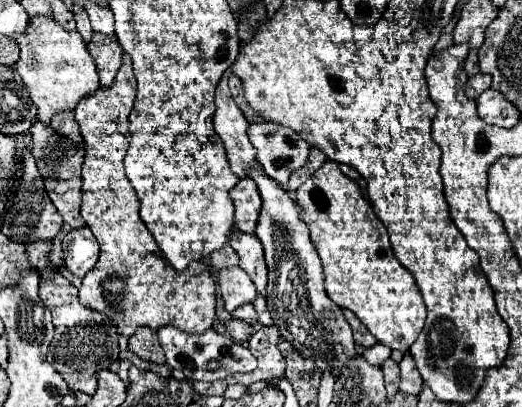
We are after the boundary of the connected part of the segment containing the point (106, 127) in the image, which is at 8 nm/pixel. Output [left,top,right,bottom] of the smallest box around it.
[75,55,215,337]

